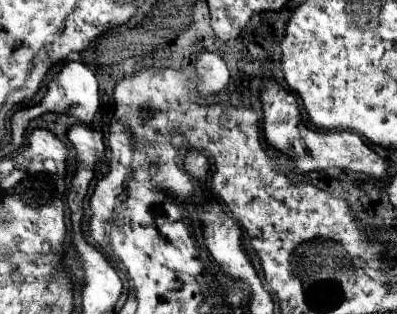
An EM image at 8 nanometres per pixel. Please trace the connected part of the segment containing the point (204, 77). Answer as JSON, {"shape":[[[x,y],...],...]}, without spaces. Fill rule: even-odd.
{"shape":[[[204,52],[196,62],[196,70],[200,76],[200,94],[218,92],[230,82],[228,67],[224,66],[224,60],[218,54]]]}

